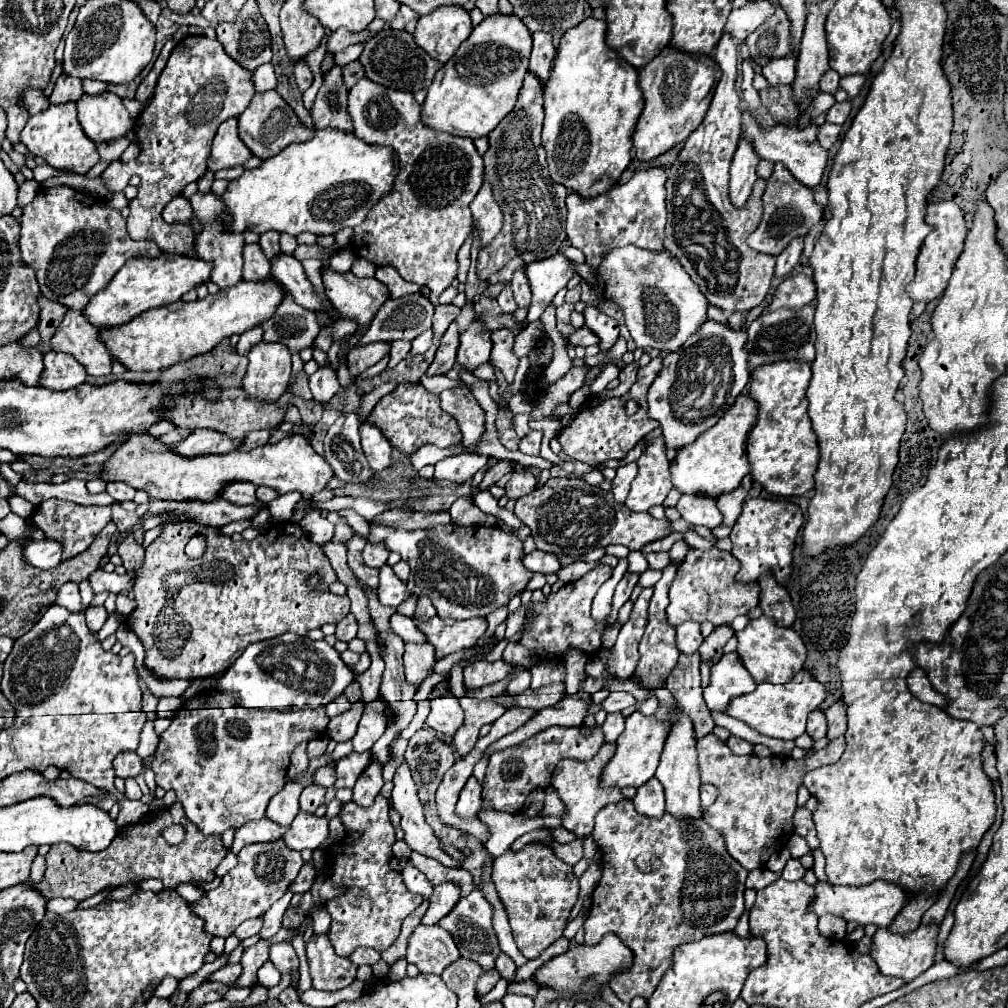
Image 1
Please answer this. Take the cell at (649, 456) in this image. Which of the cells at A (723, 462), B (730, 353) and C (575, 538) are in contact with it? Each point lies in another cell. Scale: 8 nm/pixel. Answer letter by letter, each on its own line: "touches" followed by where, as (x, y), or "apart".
A: touches (670, 474)
B: touches (664, 441)
C: touches (633, 510)

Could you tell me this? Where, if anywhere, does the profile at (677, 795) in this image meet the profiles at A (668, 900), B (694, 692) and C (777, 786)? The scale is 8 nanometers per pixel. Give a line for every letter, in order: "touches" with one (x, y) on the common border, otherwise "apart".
A: touches (682, 819)
B: touches (691, 721)
C: touches (696, 761)

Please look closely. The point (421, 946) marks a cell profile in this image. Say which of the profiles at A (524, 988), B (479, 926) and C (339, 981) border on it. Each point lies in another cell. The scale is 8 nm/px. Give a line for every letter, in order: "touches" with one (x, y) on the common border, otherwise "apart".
A: apart
B: touches (452, 937)
C: apart

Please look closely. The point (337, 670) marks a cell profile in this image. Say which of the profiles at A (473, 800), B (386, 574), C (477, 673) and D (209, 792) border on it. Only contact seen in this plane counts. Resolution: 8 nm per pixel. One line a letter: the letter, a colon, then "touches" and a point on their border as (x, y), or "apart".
A: apart
B: apart
C: apart
D: touches (279, 709)

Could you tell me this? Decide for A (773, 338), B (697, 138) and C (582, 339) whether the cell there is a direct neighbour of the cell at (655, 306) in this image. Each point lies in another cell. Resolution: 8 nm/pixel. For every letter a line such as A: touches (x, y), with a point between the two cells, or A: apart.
A: apart
B: touches (687, 273)
C: apart

